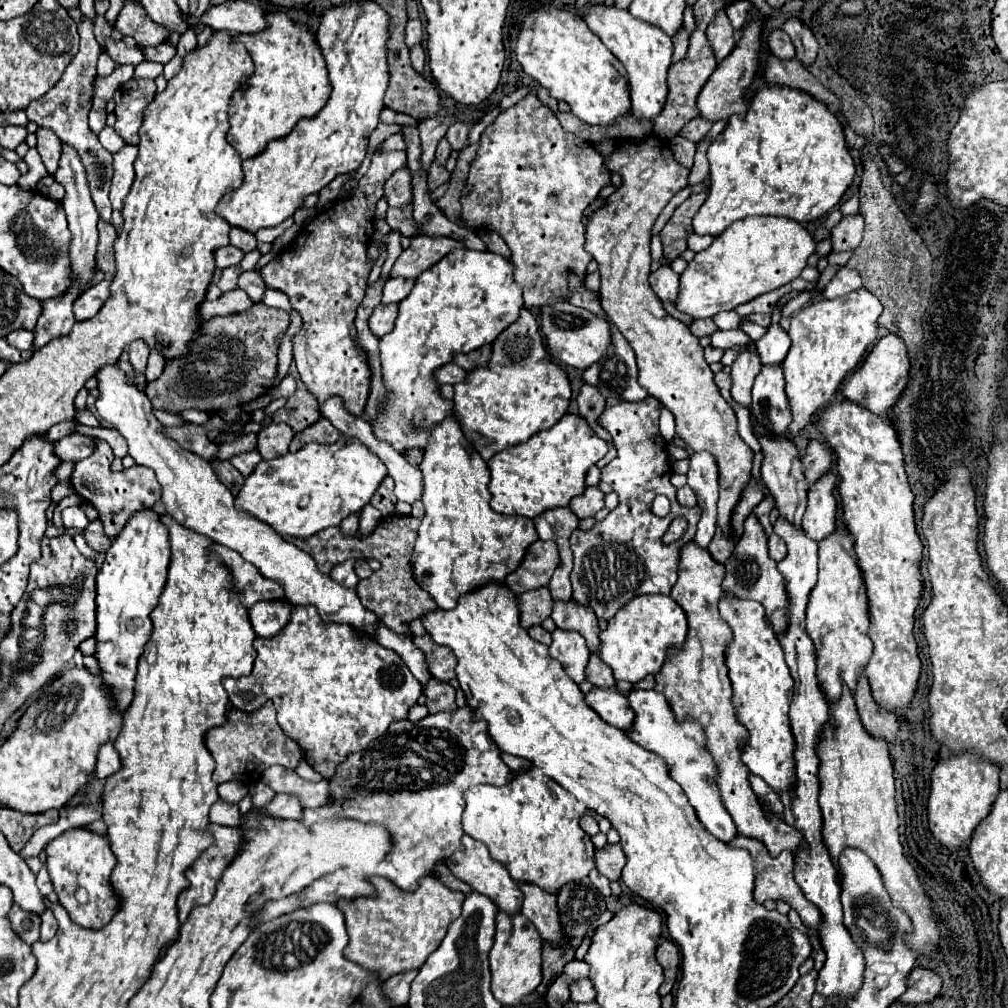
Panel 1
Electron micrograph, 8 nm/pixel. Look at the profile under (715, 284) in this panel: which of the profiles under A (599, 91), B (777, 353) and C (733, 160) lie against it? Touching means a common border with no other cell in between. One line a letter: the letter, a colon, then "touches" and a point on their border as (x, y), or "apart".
A: apart
B: apart
C: touches (760, 215)

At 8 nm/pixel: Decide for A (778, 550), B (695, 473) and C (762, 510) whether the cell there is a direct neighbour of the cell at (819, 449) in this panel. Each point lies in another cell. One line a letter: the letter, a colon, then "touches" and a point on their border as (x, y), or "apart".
A: apart
B: apart
C: apart

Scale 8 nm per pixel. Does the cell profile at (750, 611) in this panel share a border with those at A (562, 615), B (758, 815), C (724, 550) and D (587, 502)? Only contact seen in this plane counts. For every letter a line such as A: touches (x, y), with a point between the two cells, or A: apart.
A: apart
B: touches (731, 685)
C: apart
D: apart

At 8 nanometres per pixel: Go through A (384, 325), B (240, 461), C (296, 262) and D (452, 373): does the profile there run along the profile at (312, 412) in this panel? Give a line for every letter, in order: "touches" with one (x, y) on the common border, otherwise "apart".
A: apart
B: apart
C: touches (313, 395)
D: apart

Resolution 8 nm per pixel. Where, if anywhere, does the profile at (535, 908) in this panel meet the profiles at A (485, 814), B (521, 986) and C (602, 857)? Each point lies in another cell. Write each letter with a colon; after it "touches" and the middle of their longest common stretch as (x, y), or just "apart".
A: touches (538, 886)
B: touches (532, 924)
C: apart

